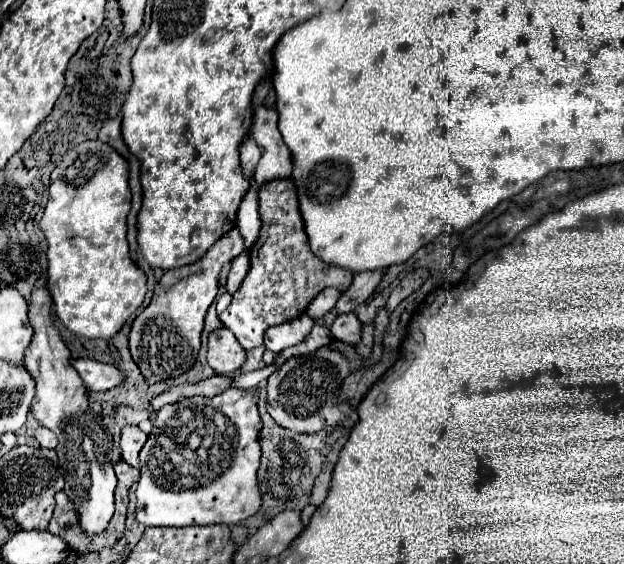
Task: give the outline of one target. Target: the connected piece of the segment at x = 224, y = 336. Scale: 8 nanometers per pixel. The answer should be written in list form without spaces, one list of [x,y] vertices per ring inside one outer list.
[[[228,328],[210,332],[208,336],[208,364],[216,374],[234,374],[244,364],[246,352]]]

